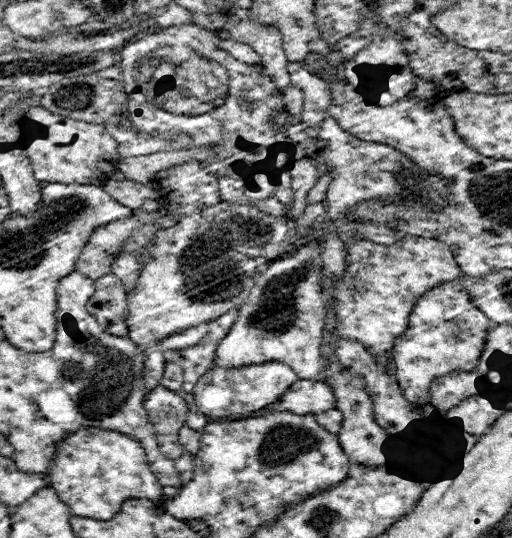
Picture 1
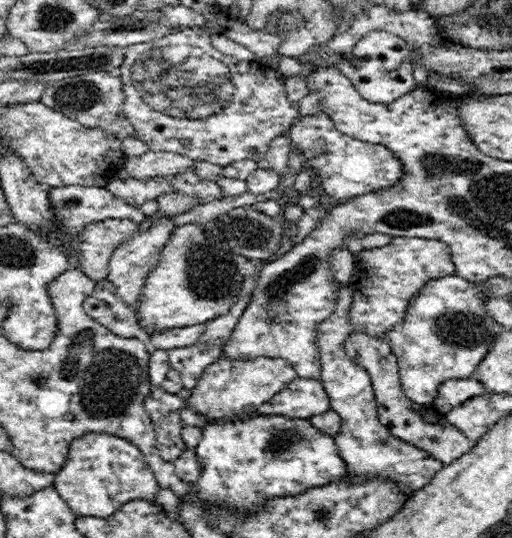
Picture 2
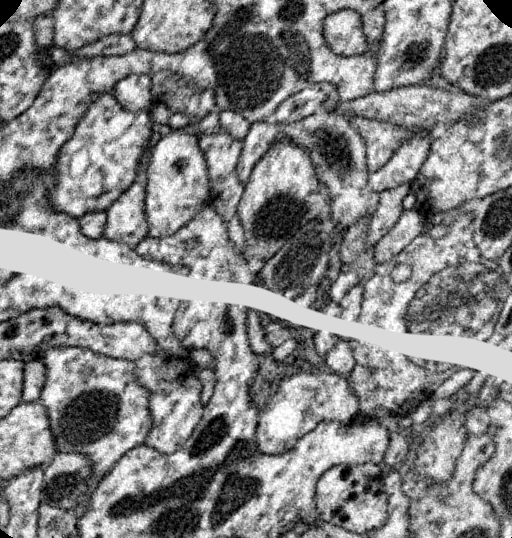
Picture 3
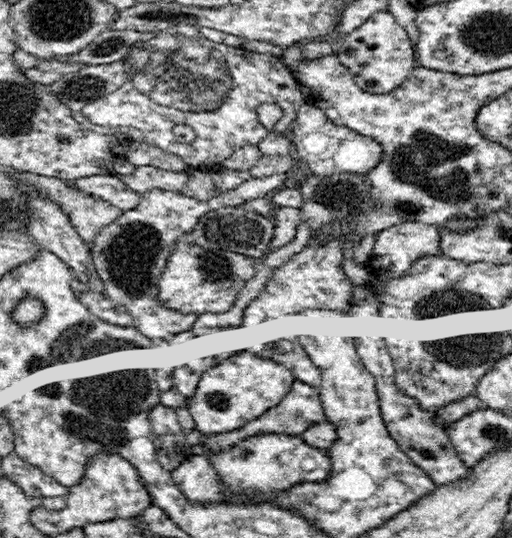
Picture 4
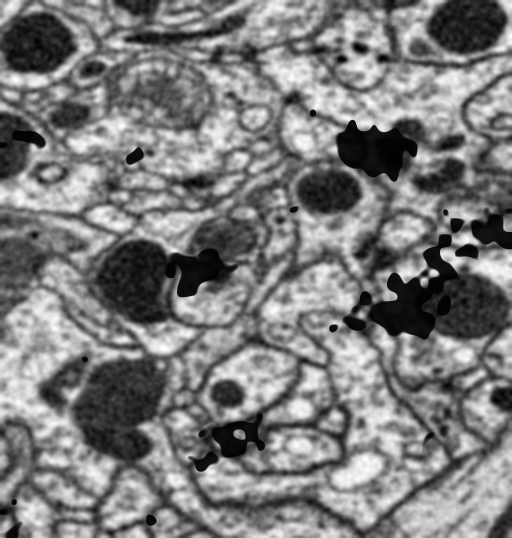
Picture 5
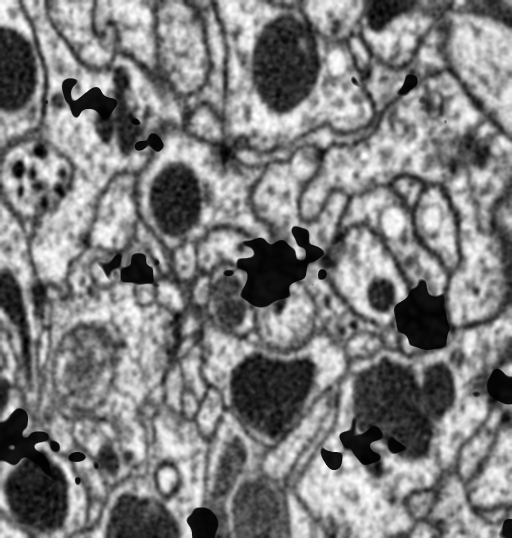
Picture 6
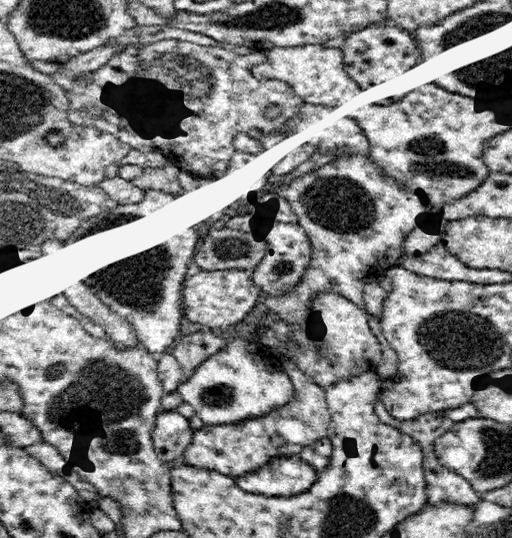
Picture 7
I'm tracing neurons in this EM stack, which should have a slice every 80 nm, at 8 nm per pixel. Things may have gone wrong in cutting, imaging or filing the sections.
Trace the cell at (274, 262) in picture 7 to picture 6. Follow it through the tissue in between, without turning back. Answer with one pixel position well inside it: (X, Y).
(220, 245)

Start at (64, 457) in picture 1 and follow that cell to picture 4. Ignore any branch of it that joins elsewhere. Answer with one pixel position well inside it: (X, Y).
(111, 490)

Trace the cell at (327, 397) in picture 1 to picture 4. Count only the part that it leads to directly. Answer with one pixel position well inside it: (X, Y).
(302, 409)

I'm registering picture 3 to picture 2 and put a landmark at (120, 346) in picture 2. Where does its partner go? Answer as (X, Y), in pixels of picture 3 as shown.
(274, 95)

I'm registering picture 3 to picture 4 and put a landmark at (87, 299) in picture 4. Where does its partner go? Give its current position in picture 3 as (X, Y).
(323, 89)

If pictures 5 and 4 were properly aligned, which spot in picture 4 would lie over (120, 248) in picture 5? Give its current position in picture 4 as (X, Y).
(121, 222)

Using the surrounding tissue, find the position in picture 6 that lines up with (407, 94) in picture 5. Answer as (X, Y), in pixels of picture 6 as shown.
(76, 125)

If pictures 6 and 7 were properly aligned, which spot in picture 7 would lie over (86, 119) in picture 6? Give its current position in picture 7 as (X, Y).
(433, 132)

